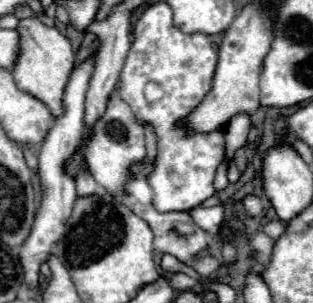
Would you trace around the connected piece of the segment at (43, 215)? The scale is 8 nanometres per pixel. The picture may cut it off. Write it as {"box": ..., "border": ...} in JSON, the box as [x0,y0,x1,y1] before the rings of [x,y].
{"box":[19,54,95,286],"border":[[[91,54],[87,60],[83,60],[81,64],[77,64],[67,80],[65,86],[65,94],[63,94],[63,114],[59,118],[55,118],[43,148],[39,152],[39,178],[41,178],[41,192],[43,192],[43,200],[41,200],[41,208],[35,216],[35,224],[33,230],[29,234],[29,238],[25,240],[25,244],[21,246],[19,258],[23,260],[23,268],[25,268],[25,284],[27,286],[37,286],[37,278],[39,278],[39,266],[41,262],[45,262],[49,258],[49,254],[53,252],[53,246],[59,242],[59,236],[63,236],[63,228],[67,218],[71,216],[73,204],[75,204],[75,180],[69,178],[65,174],[65,162],[71,156],[71,152],[77,148],[81,134],[83,134],[83,116],[85,116],[85,94],[89,88],[89,80],[93,74],[93,66],[95,66],[95,54]]]}

